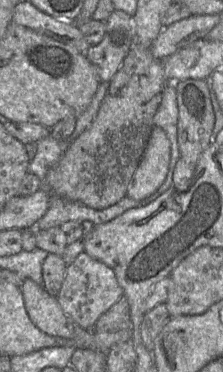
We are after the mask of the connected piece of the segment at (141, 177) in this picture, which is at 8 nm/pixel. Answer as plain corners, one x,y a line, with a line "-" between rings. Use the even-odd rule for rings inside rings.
153,126
141,161
129,183
127,196
140,201
163,183
170,161
170,144
163,129

